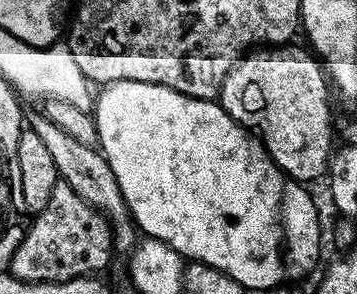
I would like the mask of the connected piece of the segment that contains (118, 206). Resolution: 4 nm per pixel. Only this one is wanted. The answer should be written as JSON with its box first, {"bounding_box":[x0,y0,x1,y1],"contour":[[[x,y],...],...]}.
{"bounding_box":[31,113,139,252],"contour":[[[37,113],[31,123],[31,130],[39,133],[40,139],[47,144],[47,149],[55,160],[58,176],[67,185],[71,185],[71,189],[75,189],[75,193],[79,193],[83,201],[87,201],[97,211],[107,216],[113,228],[116,250],[128,252],[138,242],[139,231],[130,216],[123,193],[119,189],[119,181],[115,181],[115,173],[111,173],[111,165],[104,155],[97,147],[88,147],[73,140],[68,133],[63,133],[63,129],[59,129],[59,125],[46,119],[44,114]]]}

